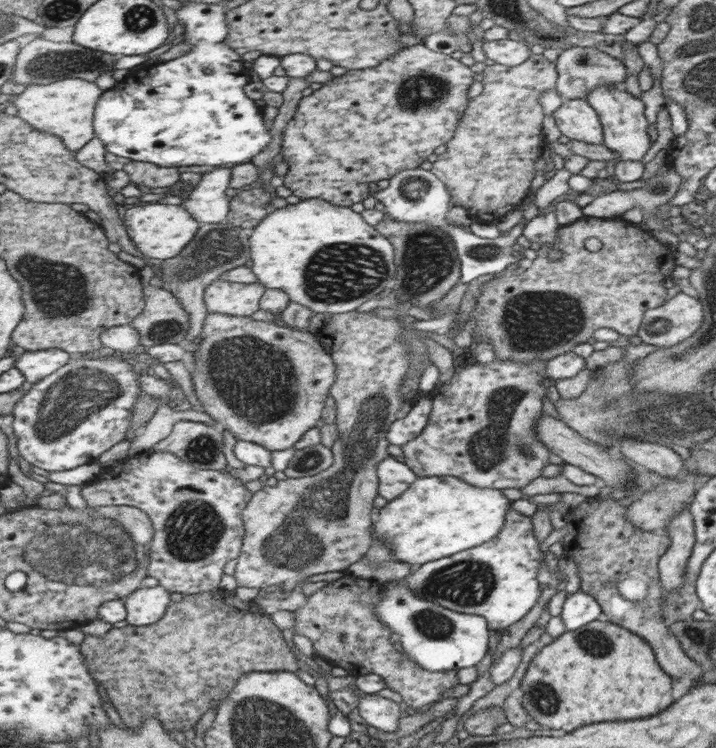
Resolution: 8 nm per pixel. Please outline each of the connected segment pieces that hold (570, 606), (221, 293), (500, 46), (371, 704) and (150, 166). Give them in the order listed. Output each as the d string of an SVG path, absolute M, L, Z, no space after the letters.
M578 590L567 594L559 614L567 631L581 628L593 622L601 614L600 604L591 594Z
M217 278L202 295L208 312L249 317L258 309L265 288L259 283L231 283Z
M500 39L485 42L481 45L483 54L489 60L503 66L517 66L530 55L529 45L524 41Z
M362 693L357 695L357 712L368 726L384 731L394 732L397 719L403 716L401 704L391 702L387 698L373 694Z
M129 161L124 168L131 182L142 190L170 187L179 178L176 167L160 167L151 162Z

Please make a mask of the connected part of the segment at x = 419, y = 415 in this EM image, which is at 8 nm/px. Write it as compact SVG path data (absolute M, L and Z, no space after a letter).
M428 395L421 396L405 416L393 421L388 432L389 444L400 447L412 441L428 424L429 411L431 411L431 402Z

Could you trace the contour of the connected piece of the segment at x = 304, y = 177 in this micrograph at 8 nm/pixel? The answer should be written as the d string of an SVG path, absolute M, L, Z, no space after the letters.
M421 43L402 48L399 52L392 54L391 57L381 61L377 66L349 69L343 75L332 77L310 95L301 97L291 120L285 124L285 128L281 133L280 153L283 161L288 165L288 171L283 175L282 185L291 191L291 195L296 196L301 201L323 199L333 205L341 204L344 207L349 207L355 202L369 198L369 194L374 194L373 186L377 186L377 182L389 180L399 171L419 167L419 164L425 162L425 158L429 154L433 154L433 150L437 146L451 140L453 130L456 130L457 120L464 116L463 110L465 110L465 106L468 106L467 88L469 88L471 82L473 82L473 72L467 66L463 66L459 60L453 60L453 55L428 50Z

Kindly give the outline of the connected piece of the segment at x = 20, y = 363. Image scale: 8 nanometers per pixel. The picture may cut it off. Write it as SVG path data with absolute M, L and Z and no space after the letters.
M58 348L26 351L17 358L15 367L25 375L28 385L32 385L57 373L63 366L70 363L71 356L64 351Z

